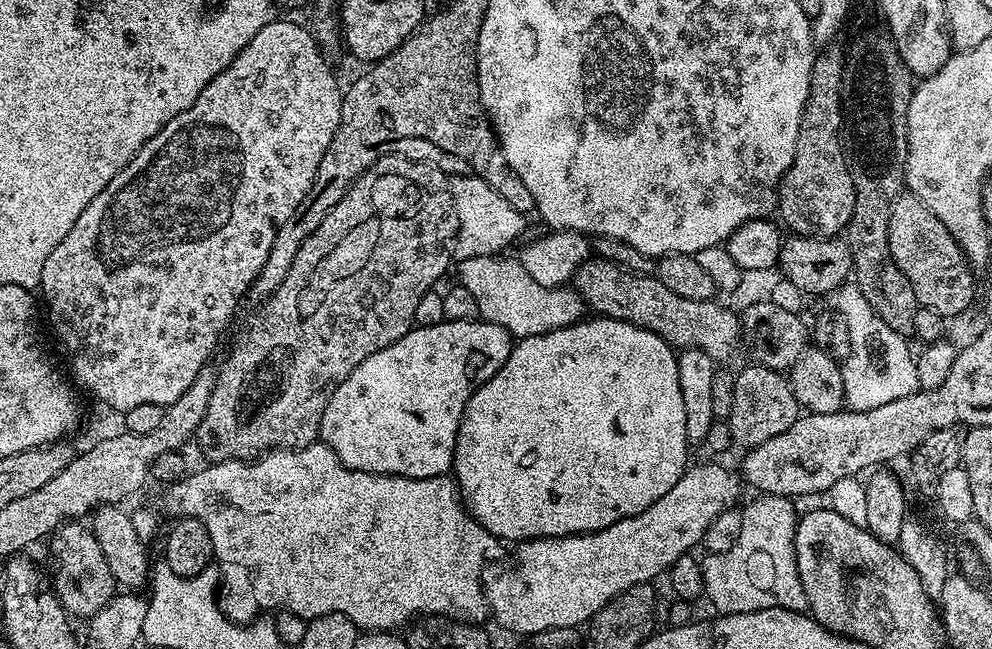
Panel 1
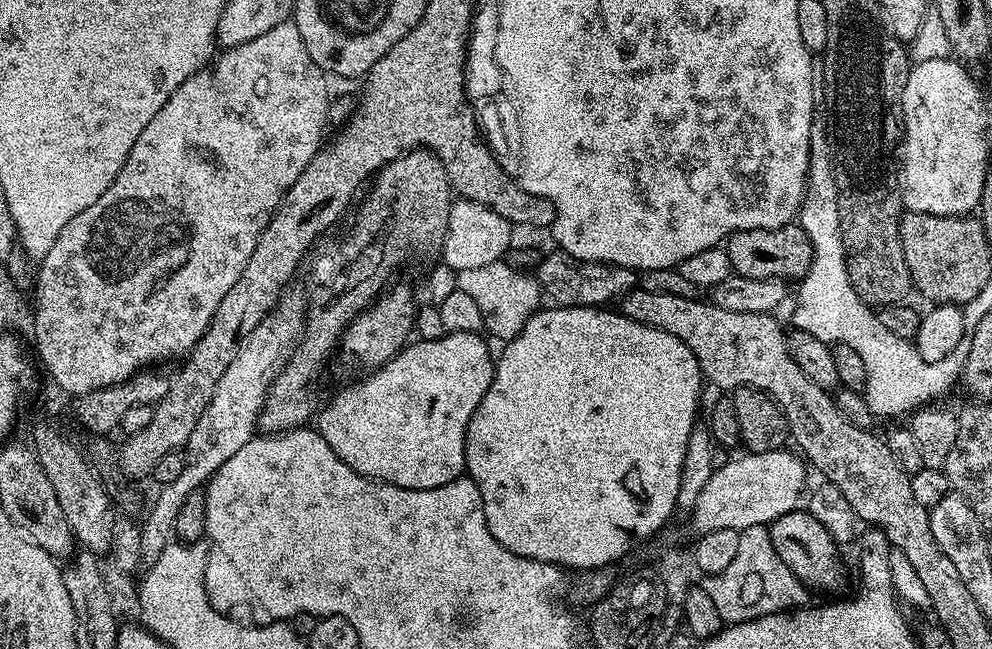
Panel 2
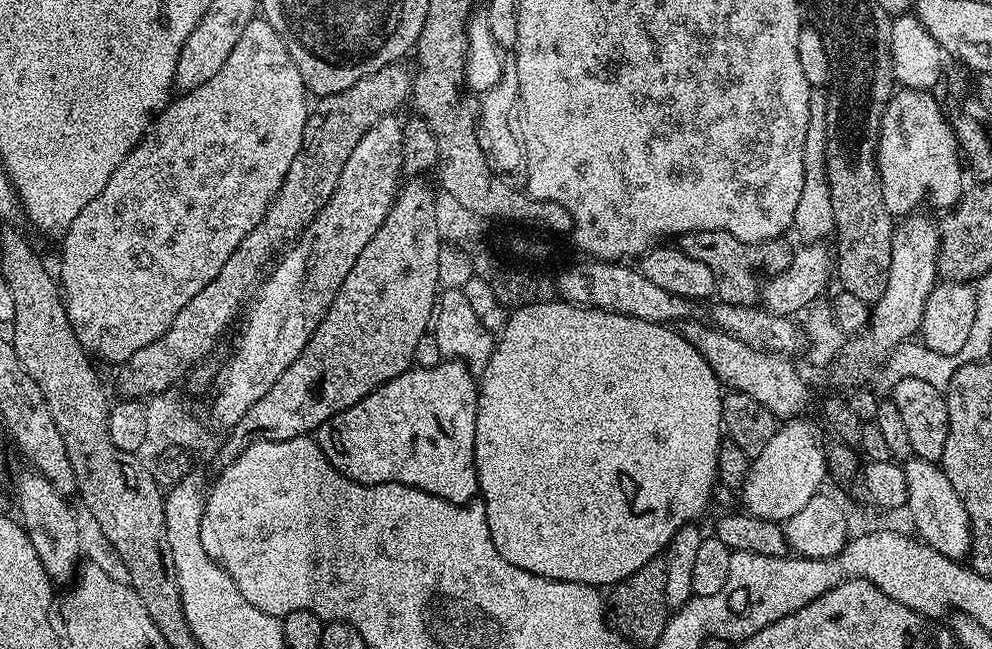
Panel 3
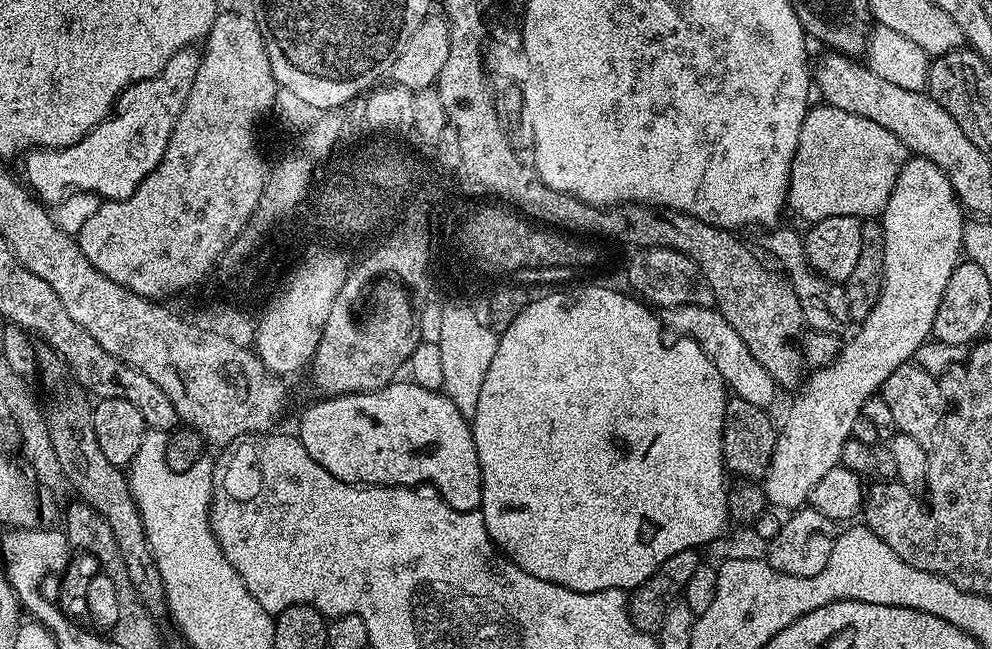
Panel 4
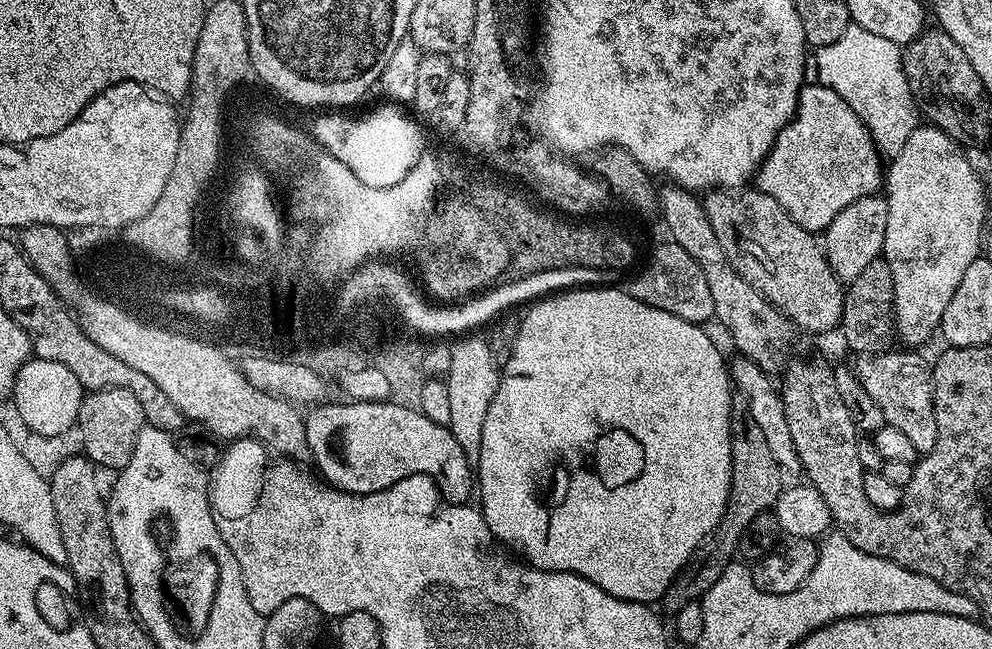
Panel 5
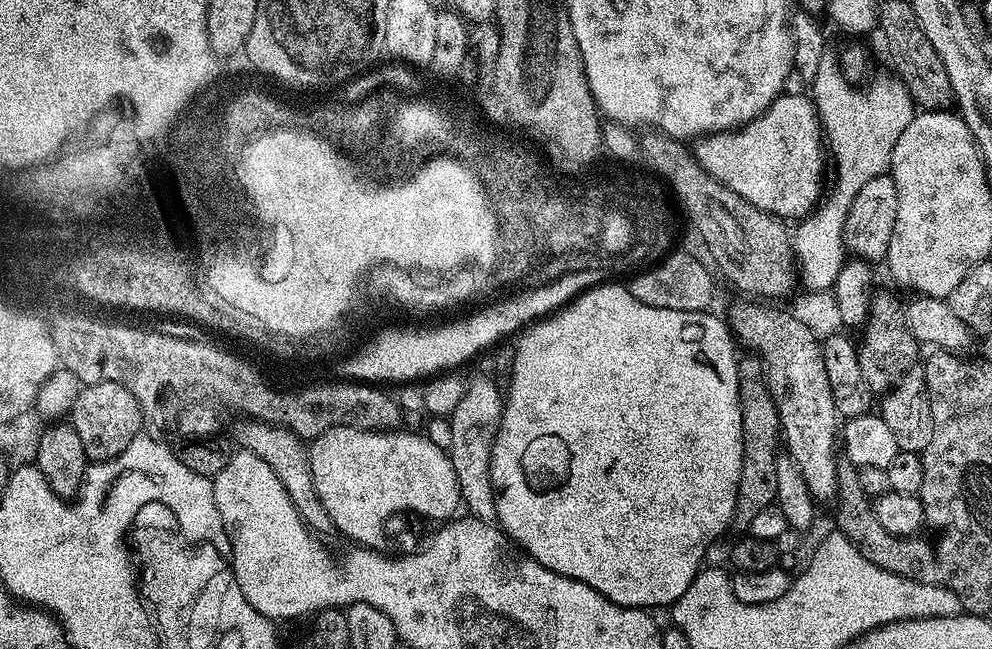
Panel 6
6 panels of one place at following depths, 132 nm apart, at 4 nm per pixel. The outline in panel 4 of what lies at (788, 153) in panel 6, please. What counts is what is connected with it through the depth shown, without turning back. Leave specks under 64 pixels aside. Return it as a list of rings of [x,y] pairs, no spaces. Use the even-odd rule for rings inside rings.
[[[823,102],[817,104],[817,108],[816,105],[809,107],[802,122],[802,130],[798,134],[798,150],[794,154],[788,183],[787,207],[793,208],[802,219],[808,220],[809,225],[839,216],[879,217],[886,202],[890,202],[890,194],[894,190],[896,180],[904,171],[904,164],[910,159],[907,146],[894,134],[890,134],[886,126],[878,126],[878,122],[870,122],[870,118],[838,110]]]

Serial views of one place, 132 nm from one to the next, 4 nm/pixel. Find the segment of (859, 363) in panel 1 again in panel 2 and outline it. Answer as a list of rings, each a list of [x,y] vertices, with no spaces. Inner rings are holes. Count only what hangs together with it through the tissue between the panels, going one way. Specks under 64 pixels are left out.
[[[816,114],[812,117],[812,159],[810,161],[810,204],[812,200],[812,224],[810,235],[812,238],[812,268],[804,277],[800,288],[800,305],[792,312],[795,327],[802,332],[814,334],[819,340],[836,341],[841,345],[853,348],[862,356],[866,366],[865,388],[862,393],[870,410],[877,418],[884,416],[900,416],[911,414],[917,408],[936,402],[939,396],[944,396],[961,379],[964,363],[968,357],[967,347],[961,346],[942,358],[942,362],[926,362],[922,354],[918,354],[915,343],[898,338],[898,334],[890,334],[886,326],[882,326],[879,315],[850,286],[850,274],[846,270],[846,254],[842,246],[842,226],[838,218],[838,186],[834,182],[832,163],[828,139],[824,129],[823,115]]]

